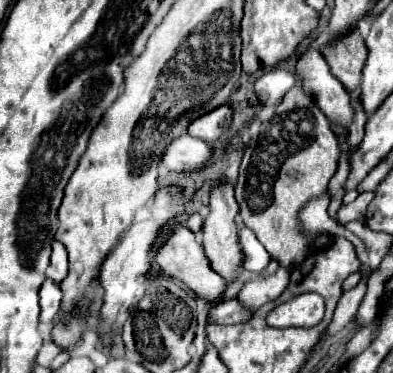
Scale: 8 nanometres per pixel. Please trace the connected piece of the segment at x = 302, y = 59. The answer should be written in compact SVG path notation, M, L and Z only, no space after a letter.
M308 47L296 57L296 83L302 83L306 93L314 95L314 103L318 103L318 109L330 121L336 121L340 127L350 127L350 91L330 75L326 59L316 49Z

